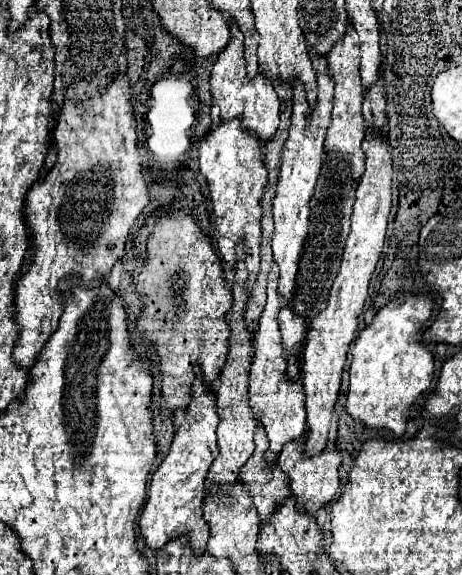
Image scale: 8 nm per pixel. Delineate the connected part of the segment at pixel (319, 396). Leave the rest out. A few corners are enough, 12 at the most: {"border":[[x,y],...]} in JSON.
{"border":[[363,140],[365,174],[327,308],[307,332],[305,456],[333,422],[391,210],[391,152]]}

